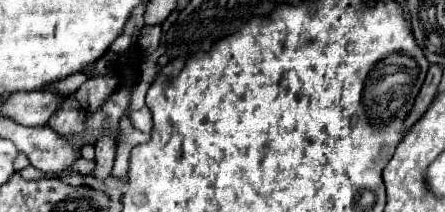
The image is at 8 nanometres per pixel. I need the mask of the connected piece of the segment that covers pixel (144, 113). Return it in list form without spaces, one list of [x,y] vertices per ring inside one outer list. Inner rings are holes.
[[[146,106],[140,110],[134,110],[130,114],[130,120],[140,132],[150,132],[150,128],[152,128],[152,116],[150,116],[150,110]]]

